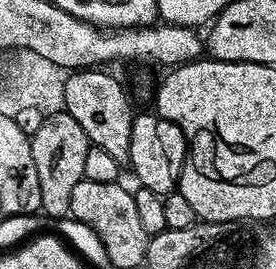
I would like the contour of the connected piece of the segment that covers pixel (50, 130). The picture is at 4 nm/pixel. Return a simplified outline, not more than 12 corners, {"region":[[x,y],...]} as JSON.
{"region":[[68,113],[29,135],[40,210],[66,218],[89,136]]}

